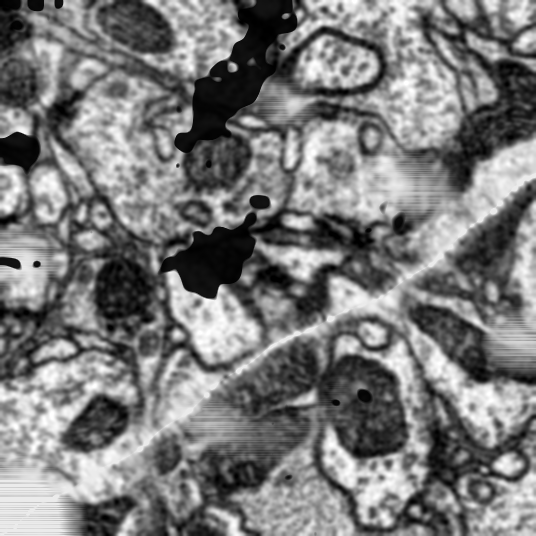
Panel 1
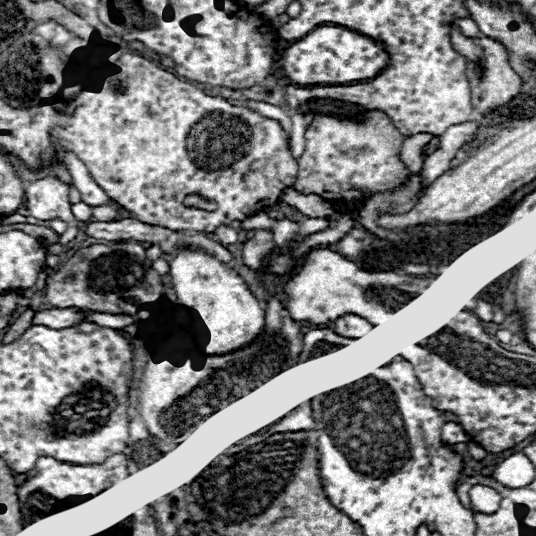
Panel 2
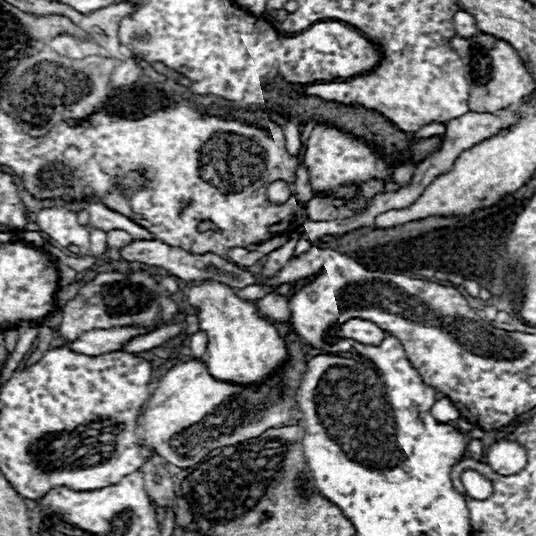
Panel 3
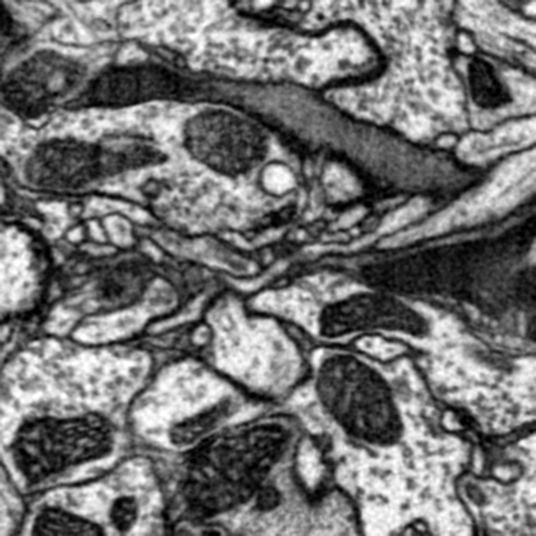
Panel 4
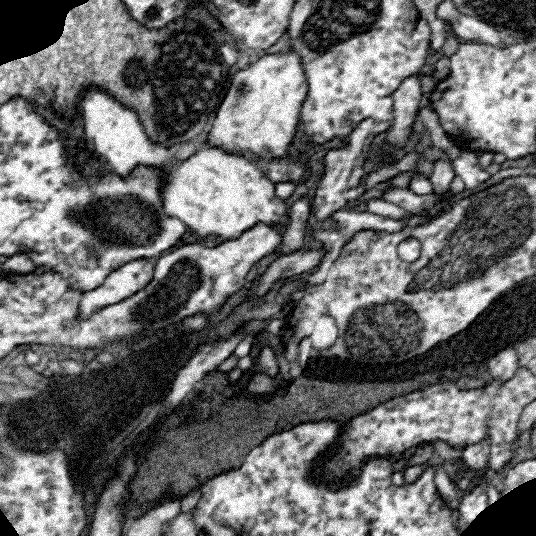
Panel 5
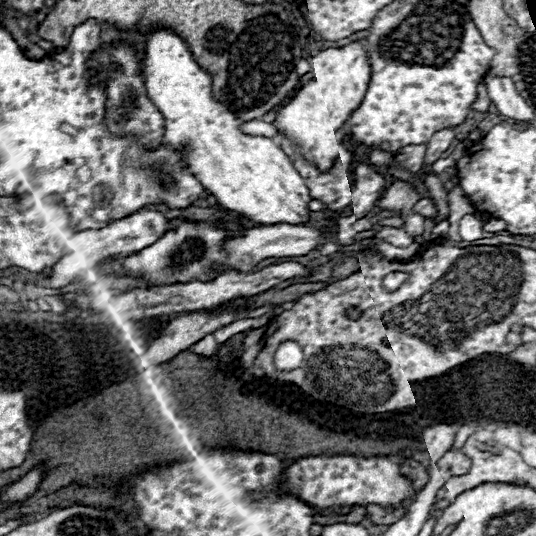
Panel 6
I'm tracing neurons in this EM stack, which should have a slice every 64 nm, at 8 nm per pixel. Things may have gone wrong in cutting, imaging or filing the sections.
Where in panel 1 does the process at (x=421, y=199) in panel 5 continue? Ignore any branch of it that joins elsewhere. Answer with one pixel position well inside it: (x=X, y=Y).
(x=101, y=215)

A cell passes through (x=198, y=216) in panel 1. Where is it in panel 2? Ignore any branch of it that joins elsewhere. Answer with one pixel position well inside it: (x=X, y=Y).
(x=192, y=200)

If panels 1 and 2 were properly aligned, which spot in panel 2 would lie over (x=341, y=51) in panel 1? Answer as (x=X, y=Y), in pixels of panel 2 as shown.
(x=346, y=45)

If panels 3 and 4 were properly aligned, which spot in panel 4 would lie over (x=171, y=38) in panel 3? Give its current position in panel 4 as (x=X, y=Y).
(x=164, y=24)

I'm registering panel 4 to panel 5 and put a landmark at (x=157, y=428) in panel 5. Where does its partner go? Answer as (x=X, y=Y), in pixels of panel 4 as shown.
(x=443, y=217)

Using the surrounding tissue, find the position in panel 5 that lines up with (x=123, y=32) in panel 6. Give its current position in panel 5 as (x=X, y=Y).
(x=45, y=96)

